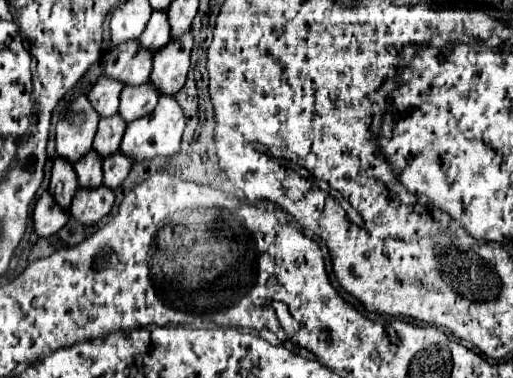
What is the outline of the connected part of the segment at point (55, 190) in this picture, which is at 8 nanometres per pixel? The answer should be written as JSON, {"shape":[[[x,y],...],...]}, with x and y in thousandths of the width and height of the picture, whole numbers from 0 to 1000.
{"shape":[[[107,415],[103,426],[103,458],[96,484],[96,511],[107,521],[119,548],[135,553],[135,537],[142,532],[142,505],[150,505],[150,463],[142,452],[142,437],[131,421]]]}

